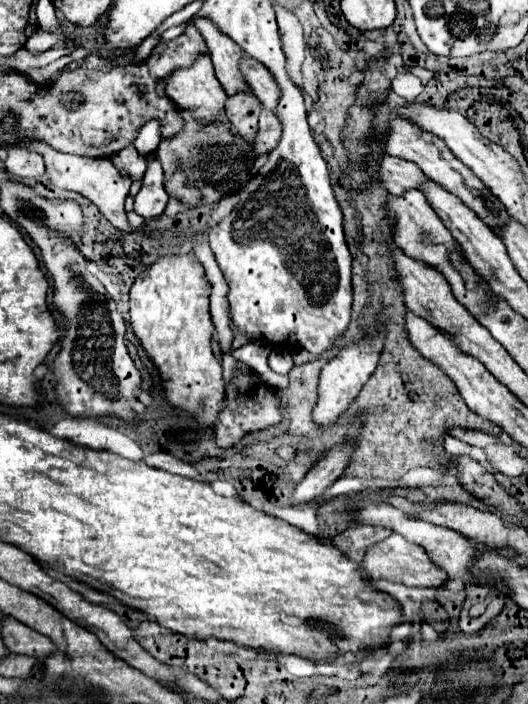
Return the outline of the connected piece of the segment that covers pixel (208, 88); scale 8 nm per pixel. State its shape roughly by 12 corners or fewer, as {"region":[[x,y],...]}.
{"region":[[209,54],[165,78],[165,92],[201,120],[219,120],[227,94]]}

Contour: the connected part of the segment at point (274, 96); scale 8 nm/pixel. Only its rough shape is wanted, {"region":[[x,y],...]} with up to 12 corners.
{"region":[[243,56],[239,62],[249,90],[275,112],[279,88],[263,64]]}

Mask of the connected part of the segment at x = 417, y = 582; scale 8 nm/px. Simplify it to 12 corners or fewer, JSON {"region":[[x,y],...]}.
{"region":[[397,532],[367,548],[361,568],[417,588],[447,580],[421,546]]}

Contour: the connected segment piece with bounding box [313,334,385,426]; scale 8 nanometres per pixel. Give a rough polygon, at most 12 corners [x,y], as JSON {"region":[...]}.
{"region":[[383,334],[323,366],[317,424],[329,426],[373,374]]}

